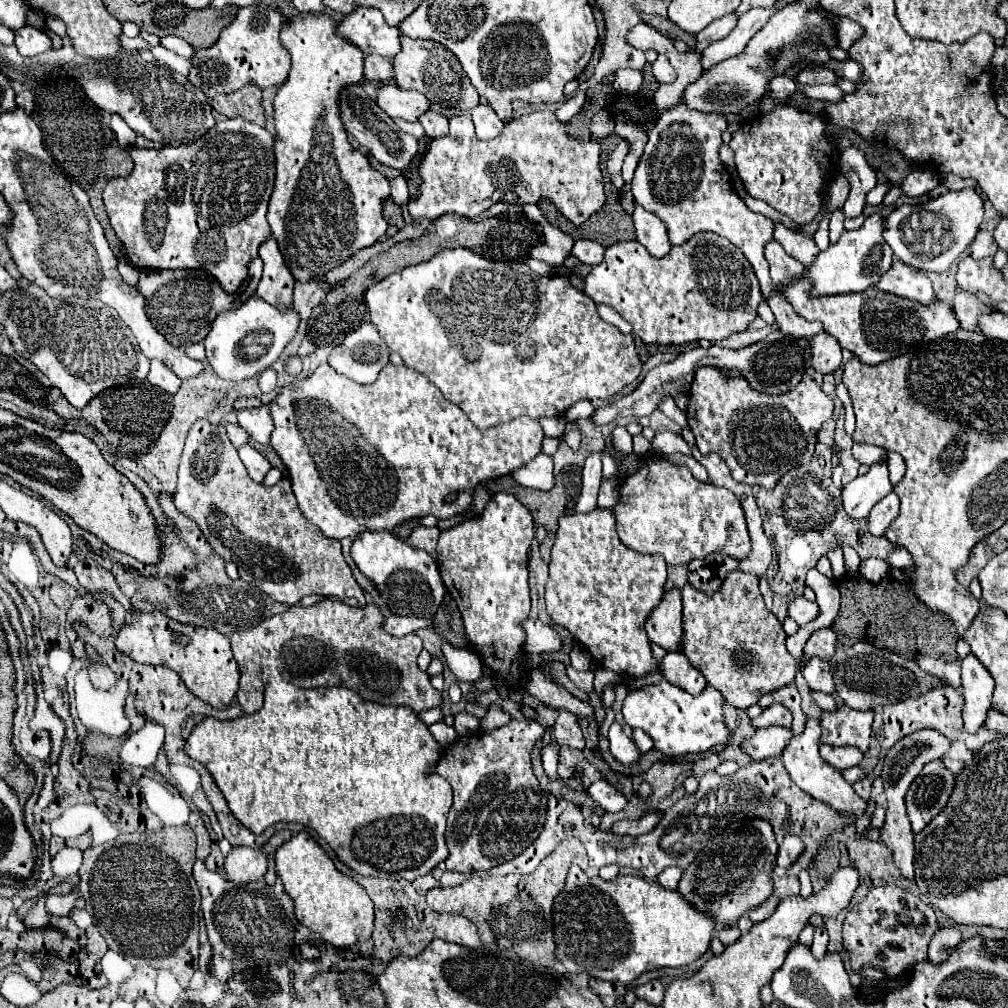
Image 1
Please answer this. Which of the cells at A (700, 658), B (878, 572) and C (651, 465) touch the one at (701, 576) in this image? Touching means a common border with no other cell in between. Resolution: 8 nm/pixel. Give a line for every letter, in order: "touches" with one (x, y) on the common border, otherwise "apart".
A: touches (716, 591)
B: apart
C: touches (714, 553)

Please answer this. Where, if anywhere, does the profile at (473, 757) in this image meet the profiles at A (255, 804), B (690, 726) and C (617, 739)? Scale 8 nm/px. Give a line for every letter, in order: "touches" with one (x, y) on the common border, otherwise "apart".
A: touches (451, 804)
B: apart
C: apart

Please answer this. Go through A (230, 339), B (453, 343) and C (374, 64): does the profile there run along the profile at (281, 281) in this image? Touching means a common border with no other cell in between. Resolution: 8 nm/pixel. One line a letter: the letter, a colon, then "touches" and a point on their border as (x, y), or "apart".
A: touches (272, 304)
B: apart
C: apart

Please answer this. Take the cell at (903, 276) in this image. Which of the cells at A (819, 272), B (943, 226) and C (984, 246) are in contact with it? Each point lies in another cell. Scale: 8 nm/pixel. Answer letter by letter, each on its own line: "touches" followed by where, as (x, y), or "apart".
A: touches (885, 272)
B: touches (908, 265)
C: apart

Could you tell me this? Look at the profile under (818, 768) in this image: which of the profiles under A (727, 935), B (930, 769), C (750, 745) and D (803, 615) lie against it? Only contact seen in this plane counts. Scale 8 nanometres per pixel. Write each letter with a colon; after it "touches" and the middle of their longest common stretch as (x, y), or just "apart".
A: apart
B: apart
C: touches (786, 744)
D: apart

